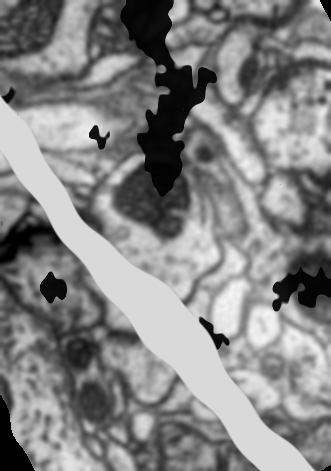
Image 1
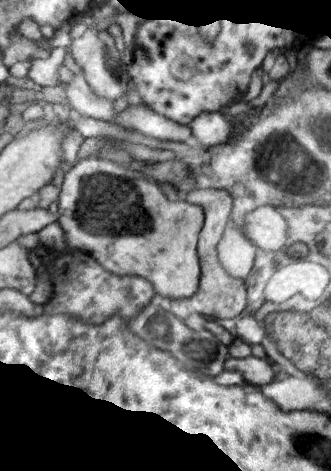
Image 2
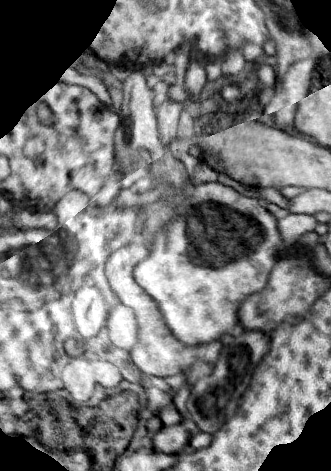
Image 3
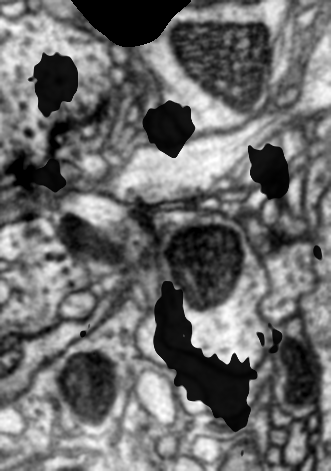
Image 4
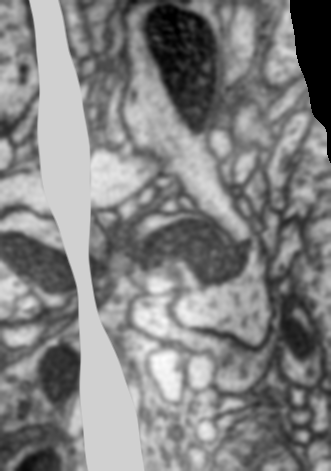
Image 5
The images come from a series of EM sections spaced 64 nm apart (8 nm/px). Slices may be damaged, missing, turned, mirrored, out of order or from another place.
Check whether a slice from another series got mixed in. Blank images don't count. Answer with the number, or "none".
none

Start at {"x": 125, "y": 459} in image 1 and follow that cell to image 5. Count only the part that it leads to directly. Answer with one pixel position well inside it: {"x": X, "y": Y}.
{"x": 319, "y": 404}

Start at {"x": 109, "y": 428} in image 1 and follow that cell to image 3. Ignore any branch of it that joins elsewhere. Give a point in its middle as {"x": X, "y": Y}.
{"x": 171, "y": 415}

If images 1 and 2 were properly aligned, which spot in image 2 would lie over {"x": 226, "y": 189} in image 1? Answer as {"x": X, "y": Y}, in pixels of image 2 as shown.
{"x": 165, "y": 158}

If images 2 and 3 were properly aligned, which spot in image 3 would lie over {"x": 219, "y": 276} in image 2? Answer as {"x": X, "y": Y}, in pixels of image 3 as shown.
{"x": 146, "y": 334}

